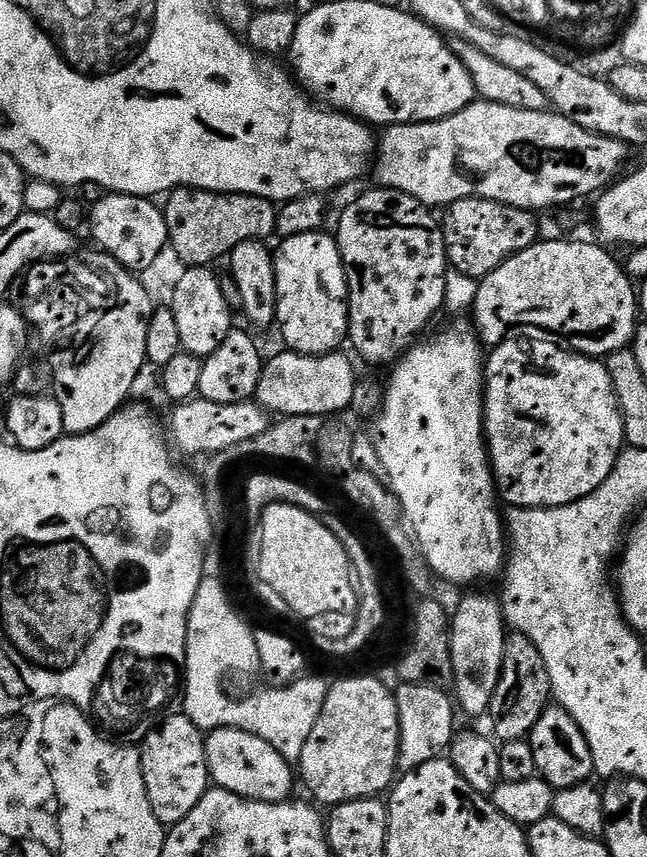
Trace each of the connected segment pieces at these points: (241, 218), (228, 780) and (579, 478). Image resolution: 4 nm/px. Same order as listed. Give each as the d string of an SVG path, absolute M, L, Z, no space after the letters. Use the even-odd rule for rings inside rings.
M173 188L171 192L167 193L166 200L168 200L168 205L163 205L162 211L164 213L164 221L168 227L168 242L171 251L176 251L176 256L181 260L184 266L212 266L215 265L215 260L219 256L227 257L232 253L239 243L246 242L247 240L261 240L267 241L269 239L268 235L275 233L276 220L278 208L273 201L263 200L260 196L251 196L250 194L238 194L237 192L207 192L204 188Z
M213 728L207 733L204 741L208 759L208 775L211 783L217 788L225 788L244 796L248 800L261 800L279 804L289 799L292 792L293 765L288 763L270 742L237 728Z
M510 334L501 344L491 349L486 360L486 387L484 389L484 435L488 441L488 452L492 461L492 474L496 478L499 495L503 503L512 508L557 508L563 504L573 504L575 500L586 498L614 470L616 459L625 447L624 423L620 407L616 401L616 391L608 373L607 363L591 356L574 352L571 348L543 334Z

